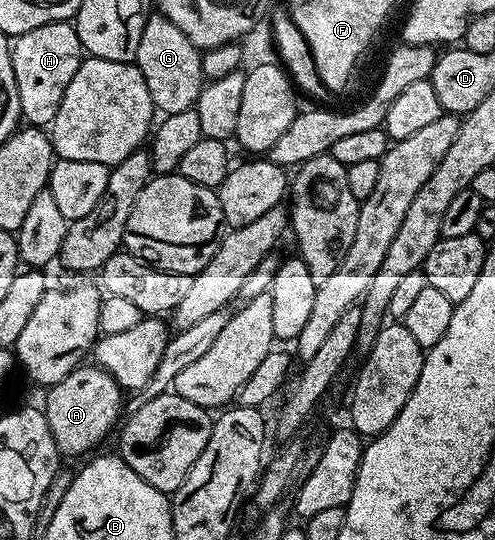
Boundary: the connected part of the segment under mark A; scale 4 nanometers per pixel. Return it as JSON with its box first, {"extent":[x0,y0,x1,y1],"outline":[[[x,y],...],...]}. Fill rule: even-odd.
{"extent":[41,367,125,457],"outline":[[[90,367],[74,368],[69,375],[61,378],[61,382],[50,385],[46,389],[47,401],[42,401],[41,404],[49,422],[49,430],[53,434],[53,442],[57,442],[60,453],[64,457],[83,455],[86,457],[94,453],[96,451],[94,448],[111,431],[112,433],[116,431],[125,412],[124,389],[120,388],[119,383],[103,368]],[[119,415],[121,415],[120,420]],[[115,423],[117,423],[116,428]],[[86,452],[91,453],[86,454]]]}

